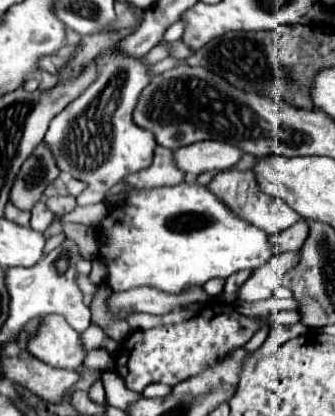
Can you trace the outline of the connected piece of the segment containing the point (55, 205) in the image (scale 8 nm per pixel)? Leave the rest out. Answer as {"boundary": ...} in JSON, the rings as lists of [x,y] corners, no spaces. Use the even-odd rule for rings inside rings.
{"boundary":[[[65,195],[65,197],[51,197],[51,199],[47,199],[47,207],[55,215],[65,215],[65,213],[73,211],[77,207],[77,203],[75,203],[73,195]]]}

